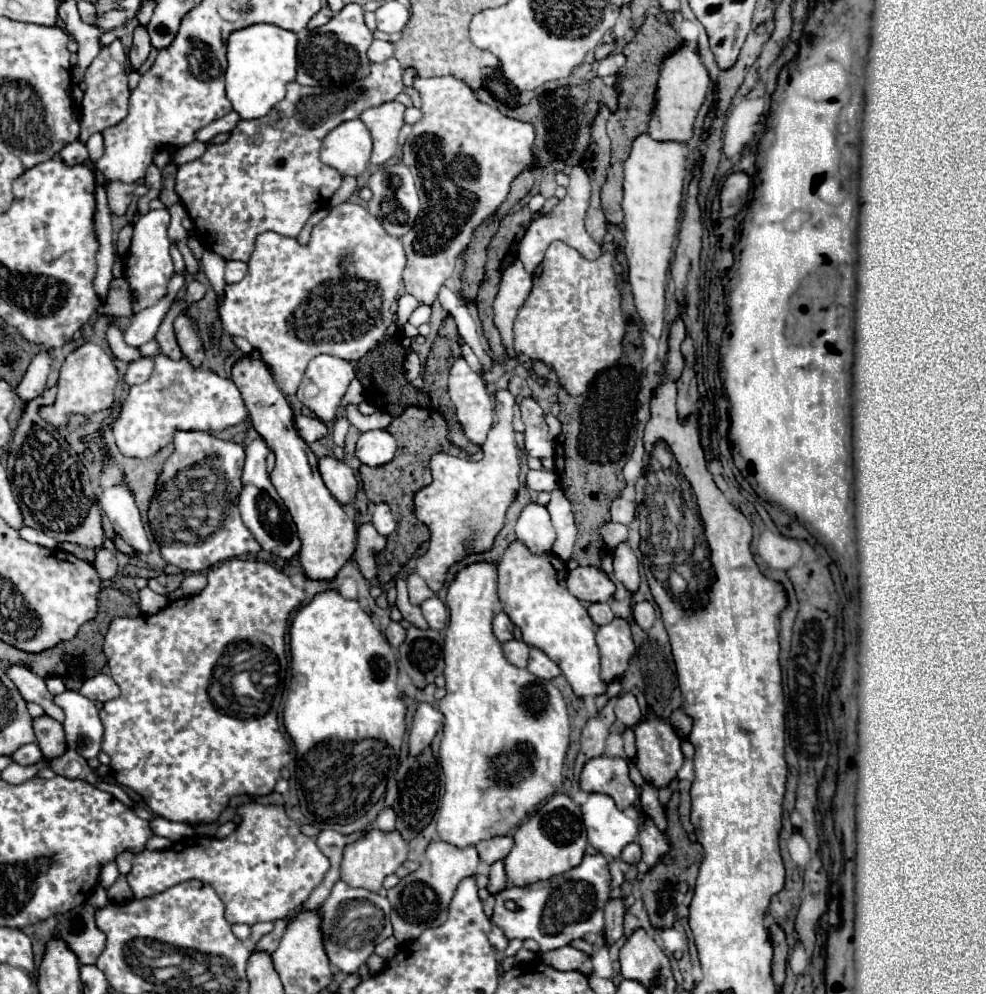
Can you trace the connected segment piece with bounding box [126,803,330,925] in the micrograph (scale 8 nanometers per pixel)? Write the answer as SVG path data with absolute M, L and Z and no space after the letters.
M246 803L246 805L240 805L236 813L240 815L240 823L226 839L194 835L174 843L170 849L164 849L164 851L144 849L136 853L132 861L132 871L126 875L134 897L144 899L144 897L162 893L168 887L178 885L182 881L198 879L202 883L212 885L212 889L218 893L218 897L226 905L226 919L230 923L254 925L260 921L278 921L278 919L286 919L292 911L296 911L310 897L312 889L320 885L326 871L330 869L328 857L320 853L312 837L306 837L300 833L300 825L288 819L282 805Z

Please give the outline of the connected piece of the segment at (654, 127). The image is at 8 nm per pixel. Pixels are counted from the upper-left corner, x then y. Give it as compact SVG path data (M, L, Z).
M688 45L666 57L662 63L662 73L656 91L656 109L650 121L648 135L654 141L678 141L678 143L690 141L694 135L694 119L706 99L708 87L710 87L708 71L700 55L692 51Z

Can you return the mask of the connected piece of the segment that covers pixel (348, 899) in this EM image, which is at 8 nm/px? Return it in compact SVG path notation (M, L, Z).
M338 881L330 897L322 903L322 929L324 945L330 957L330 963L342 973L356 973L360 965L374 953L374 947L392 935L390 925L390 903L386 897L372 893L368 889L354 889L344 881Z

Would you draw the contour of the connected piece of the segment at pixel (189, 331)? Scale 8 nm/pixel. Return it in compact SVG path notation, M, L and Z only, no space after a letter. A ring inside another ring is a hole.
M180 315L174 321L174 329L176 329L178 345L182 347L184 357L188 357L196 367L200 367L200 363L204 359L204 343L198 335L196 325L192 323L192 317L190 315Z

